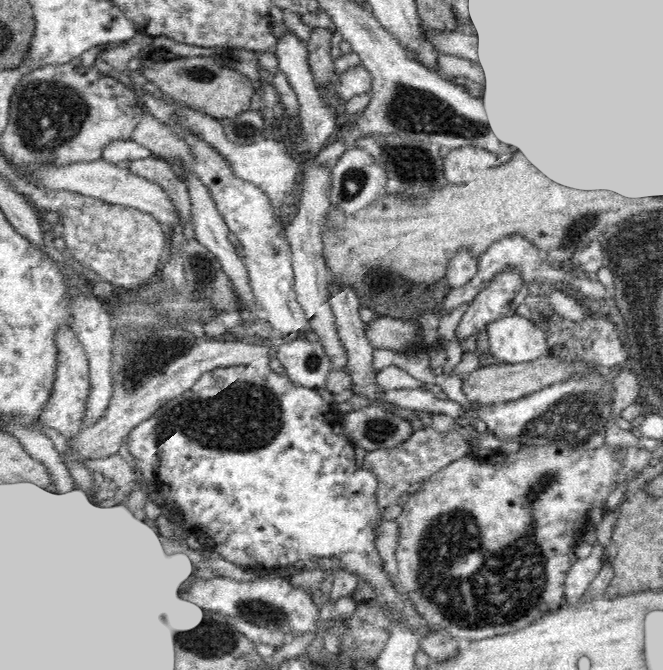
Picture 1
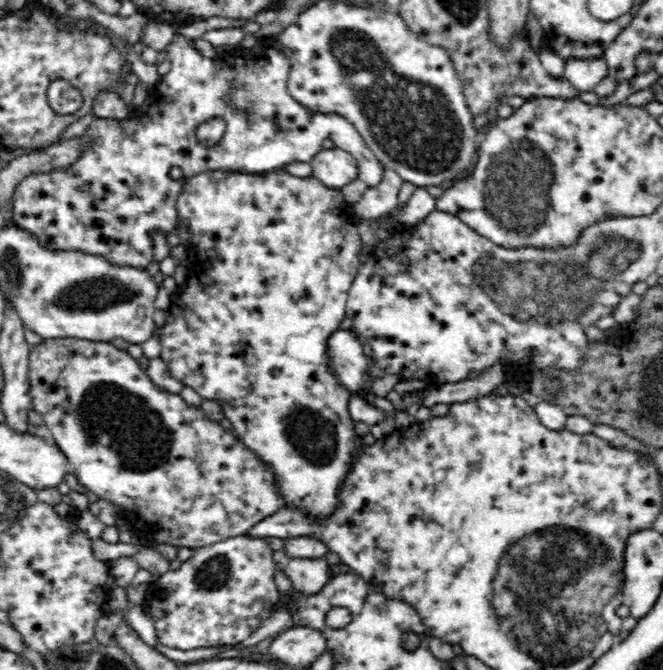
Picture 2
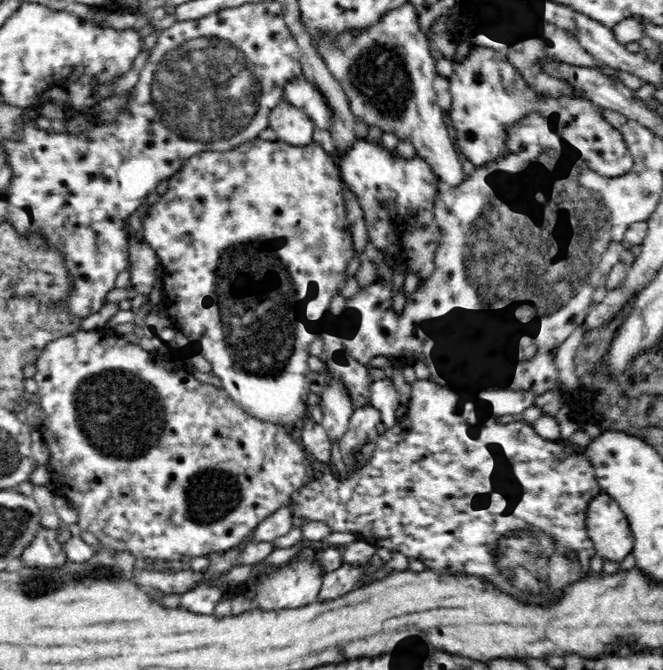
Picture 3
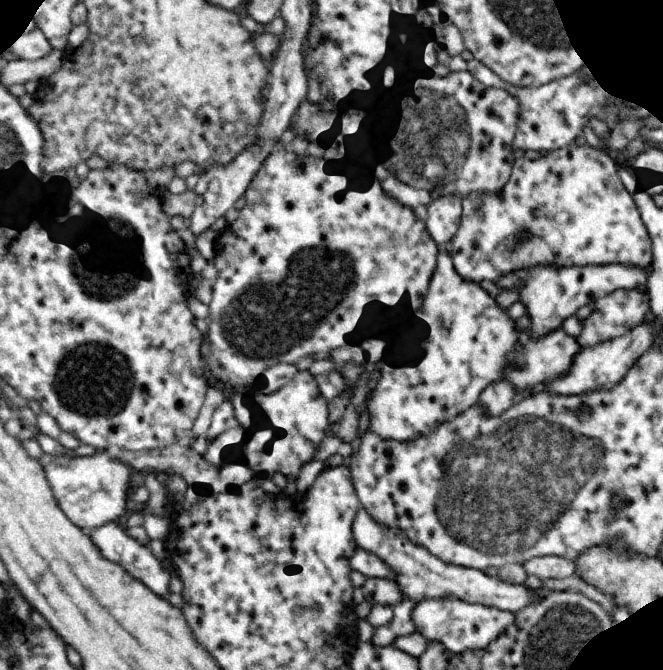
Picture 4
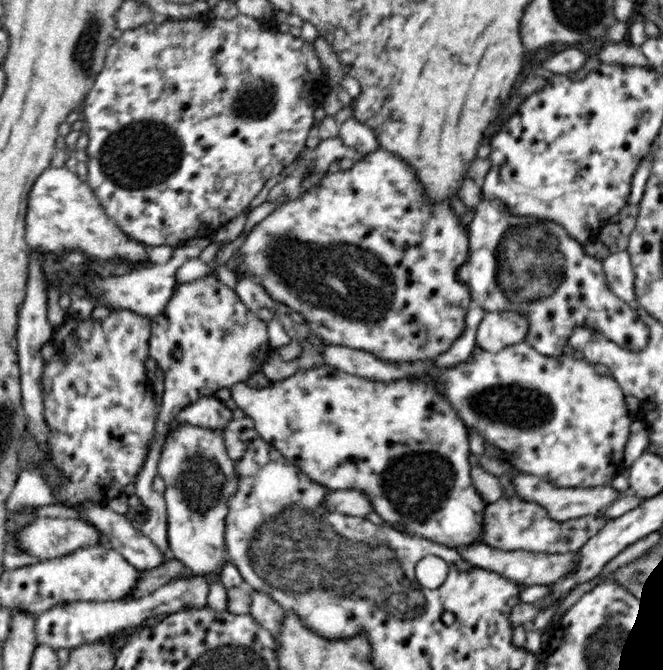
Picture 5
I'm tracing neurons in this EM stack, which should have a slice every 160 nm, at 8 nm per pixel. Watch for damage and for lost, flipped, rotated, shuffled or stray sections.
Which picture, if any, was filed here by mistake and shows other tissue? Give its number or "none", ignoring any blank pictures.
1

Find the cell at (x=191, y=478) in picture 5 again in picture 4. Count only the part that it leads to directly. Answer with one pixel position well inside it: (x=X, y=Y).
(x=419, y=575)

